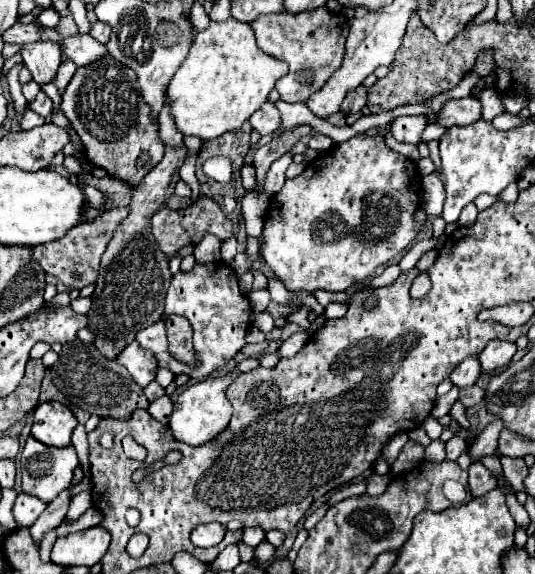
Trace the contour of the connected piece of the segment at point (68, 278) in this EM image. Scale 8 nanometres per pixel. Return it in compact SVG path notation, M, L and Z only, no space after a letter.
M112 208L106 210L102 216L92 218L76 228L72 228L64 240L58 242L48 242L48 244L40 244L34 246L32 256L34 260L40 262L40 266L44 268L46 274L56 276L60 282L64 282L68 288L78 288L82 290L88 284L96 284L98 278L98 268L100 268L100 256L104 254L116 226L128 216L128 208Z

